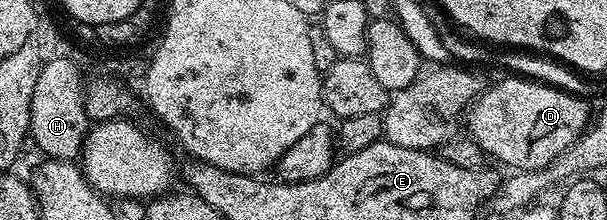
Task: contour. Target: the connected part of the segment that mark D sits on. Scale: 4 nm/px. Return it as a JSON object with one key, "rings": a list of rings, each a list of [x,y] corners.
{"rings":[[[528,77],[501,79],[494,87],[486,86],[477,96],[467,115],[468,134],[479,144],[486,156],[506,163],[509,169],[517,171],[538,171],[552,165],[578,139],[591,122],[591,111],[580,95],[570,95],[556,85],[534,81]]]}

